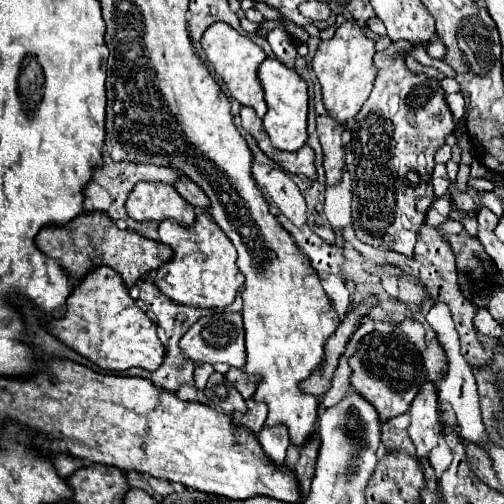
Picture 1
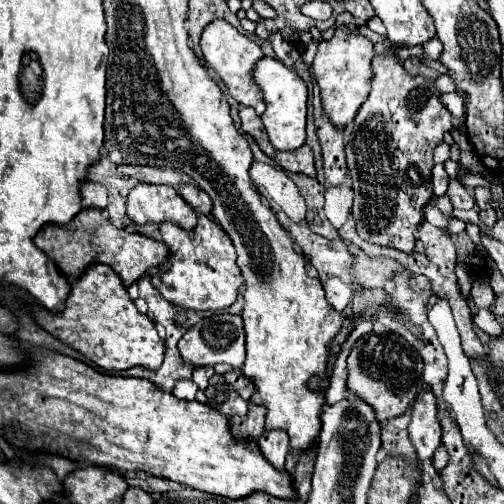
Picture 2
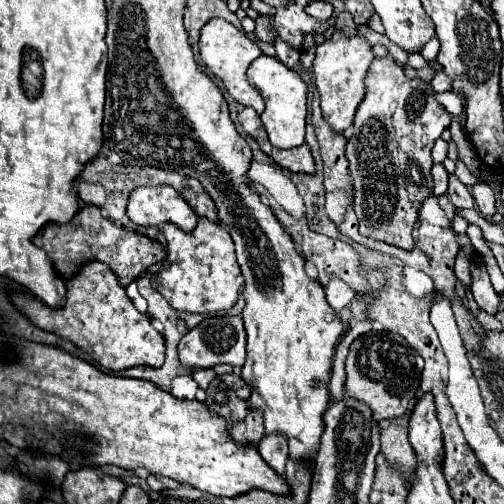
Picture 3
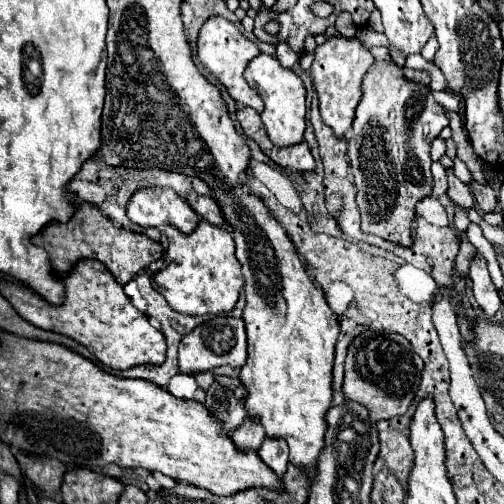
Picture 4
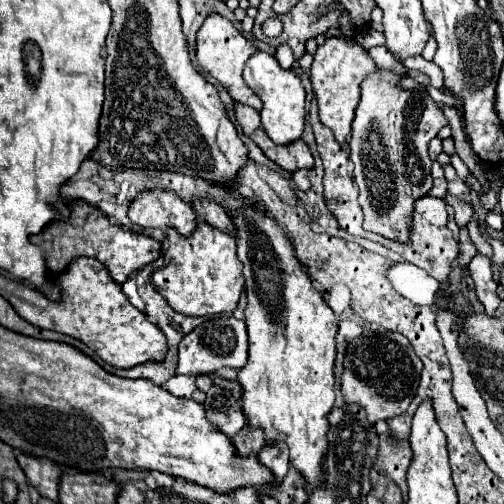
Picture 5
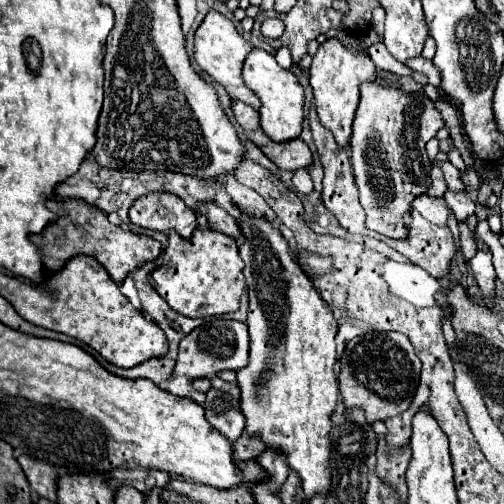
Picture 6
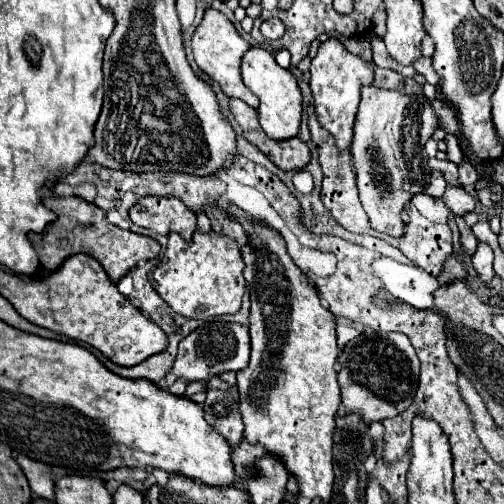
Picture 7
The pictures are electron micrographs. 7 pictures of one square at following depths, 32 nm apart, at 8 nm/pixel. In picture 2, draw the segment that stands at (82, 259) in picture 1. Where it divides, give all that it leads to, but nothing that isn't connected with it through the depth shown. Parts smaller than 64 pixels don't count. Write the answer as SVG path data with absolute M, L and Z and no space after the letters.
M84 208L80 210L70 224L66 226L44 226L36 238L34 244L46 252L48 258L52 258L58 266L58 270L68 278L78 278L86 266L94 262L108 264L120 278L122 284L128 288L132 282L136 282L148 268L158 266L166 260L168 248L152 238L146 238L136 232L126 232L116 228L108 218L102 216L98 208Z

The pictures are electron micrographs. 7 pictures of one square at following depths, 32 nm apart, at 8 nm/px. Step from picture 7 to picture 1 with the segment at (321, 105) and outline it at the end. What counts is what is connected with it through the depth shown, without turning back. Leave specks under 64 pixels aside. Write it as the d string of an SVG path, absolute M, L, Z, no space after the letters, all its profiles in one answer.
M344 22L342 26L338 26L334 38L320 42L316 56L312 60L312 68L322 86L324 106L338 124L354 120L360 106L368 98L372 82L376 78L376 68L372 64L374 52L376 52L374 42L368 36L364 36L362 28L356 26L354 22Z

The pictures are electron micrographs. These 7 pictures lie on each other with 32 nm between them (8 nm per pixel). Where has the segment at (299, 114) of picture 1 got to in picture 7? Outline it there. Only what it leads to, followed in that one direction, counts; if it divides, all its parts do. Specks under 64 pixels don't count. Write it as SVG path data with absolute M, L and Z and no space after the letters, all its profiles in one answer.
M252 46L242 56L242 80L260 100L258 120L262 130L272 140L286 140L296 136L300 130L300 112L302 112L302 94L300 94L296 76L284 70L282 66L278 66L274 56L268 50L260 46Z

